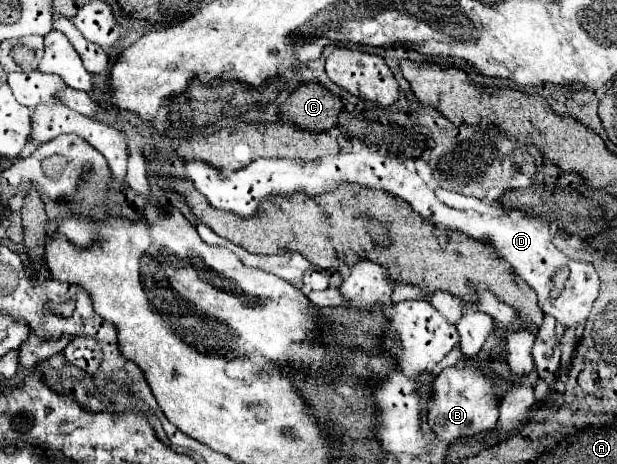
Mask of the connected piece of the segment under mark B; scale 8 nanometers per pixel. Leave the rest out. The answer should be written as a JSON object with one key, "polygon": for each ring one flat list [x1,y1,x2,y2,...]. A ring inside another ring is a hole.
{"polygon":[[468,364,462,370,446,368,434,382,432,382,432,402,426,410,426,422,430,430,446,442,456,442,460,438,478,436,490,432,498,420,498,400,494,398,492,378,484,376,480,366]]}

